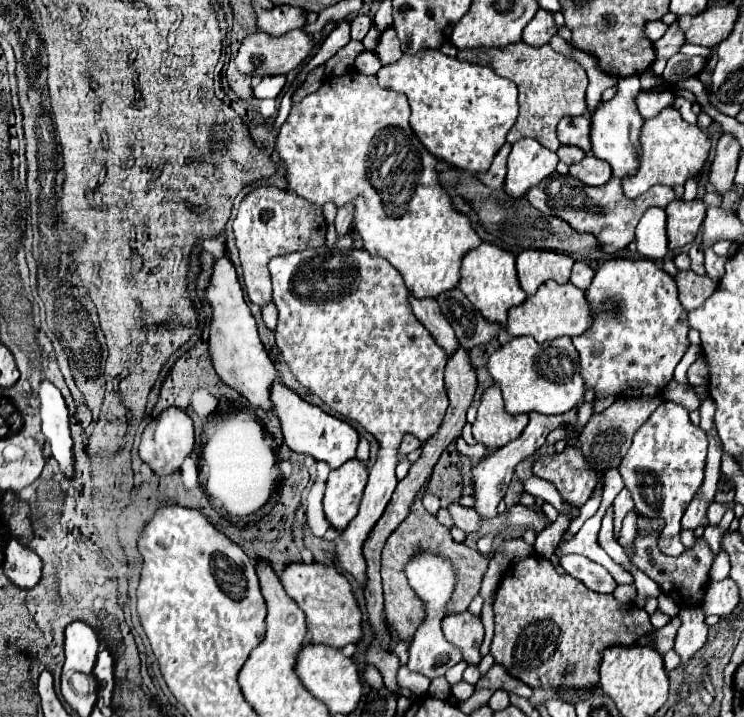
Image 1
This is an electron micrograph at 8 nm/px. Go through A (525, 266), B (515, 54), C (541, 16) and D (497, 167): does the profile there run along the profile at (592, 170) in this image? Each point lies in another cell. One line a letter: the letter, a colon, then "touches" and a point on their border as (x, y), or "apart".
A: apart
B: apart
C: apart
D: apart

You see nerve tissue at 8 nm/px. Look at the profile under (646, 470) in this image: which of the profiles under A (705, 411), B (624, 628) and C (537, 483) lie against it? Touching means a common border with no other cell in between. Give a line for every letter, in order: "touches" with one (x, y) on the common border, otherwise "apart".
A: touches (702, 429)
B: apart
C: apart

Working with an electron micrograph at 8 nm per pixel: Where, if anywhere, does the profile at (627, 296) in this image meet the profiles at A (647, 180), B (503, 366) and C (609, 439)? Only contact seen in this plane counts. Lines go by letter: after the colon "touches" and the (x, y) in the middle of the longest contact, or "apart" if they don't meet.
A: apart
B: touches (579, 363)
C: touches (639, 396)

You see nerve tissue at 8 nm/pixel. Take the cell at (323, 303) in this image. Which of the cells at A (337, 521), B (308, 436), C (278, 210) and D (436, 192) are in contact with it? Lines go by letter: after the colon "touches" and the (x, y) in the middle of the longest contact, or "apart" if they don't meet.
A: touches (360, 501)
B: touches (342, 417)
C: touches (284, 255)
D: touches (392, 266)

